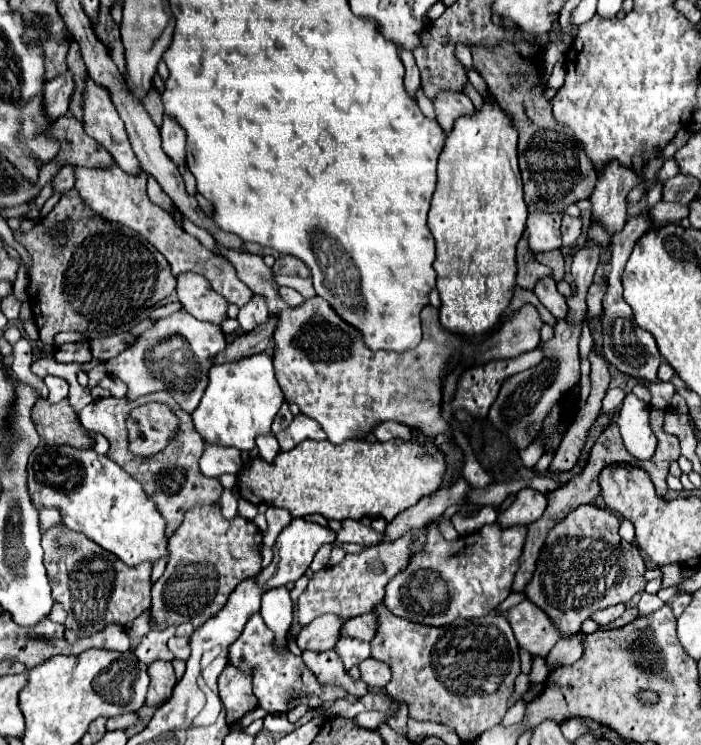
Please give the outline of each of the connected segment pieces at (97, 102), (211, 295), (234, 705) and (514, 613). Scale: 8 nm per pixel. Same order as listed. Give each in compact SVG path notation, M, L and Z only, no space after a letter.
M85 75L87 93L83 93L83 127L85 131L99 141L111 157L127 171L139 173L139 161L129 145L123 121L111 105L111 97L107 97L107 89L103 85L95 85L95 81Z
M179 273L175 279L179 303L187 309L187 313L215 325L227 317L227 301L211 289L205 277L195 273Z
M227 665L218 678L220 699L227 711L227 723L237 723L245 713L257 707L257 697L253 693L253 681L235 665Z
M521 601L507 611L507 621L513 627L517 643L531 655L547 657L553 645L561 639L559 629L551 627L551 619L531 601Z

